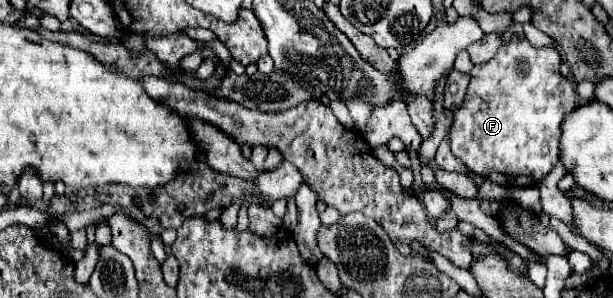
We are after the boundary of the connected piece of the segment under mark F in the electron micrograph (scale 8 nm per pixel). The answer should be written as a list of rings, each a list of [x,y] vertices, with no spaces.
[[[517,35],[513,37],[513,41],[507,45],[501,45],[499,47],[499,53],[487,61],[487,63],[481,63],[481,65],[475,65],[471,69],[471,83],[467,87],[467,95],[465,95],[465,101],[461,105],[461,109],[457,109],[455,113],[455,121],[451,125],[451,131],[449,131],[449,143],[451,143],[451,151],[455,157],[459,157],[475,175],[481,175],[481,177],[487,177],[491,179],[493,183],[499,183],[499,185],[507,185],[509,187],[529,187],[529,185],[535,185],[539,183],[553,167],[555,163],[559,161],[559,139],[561,139],[561,123],[563,119],[567,117],[567,113],[571,113],[575,109],[575,87],[571,81],[563,79],[561,73],[559,73],[559,65],[561,65],[561,55],[553,49],[535,49],[529,45],[527,39],[519,39]]]

